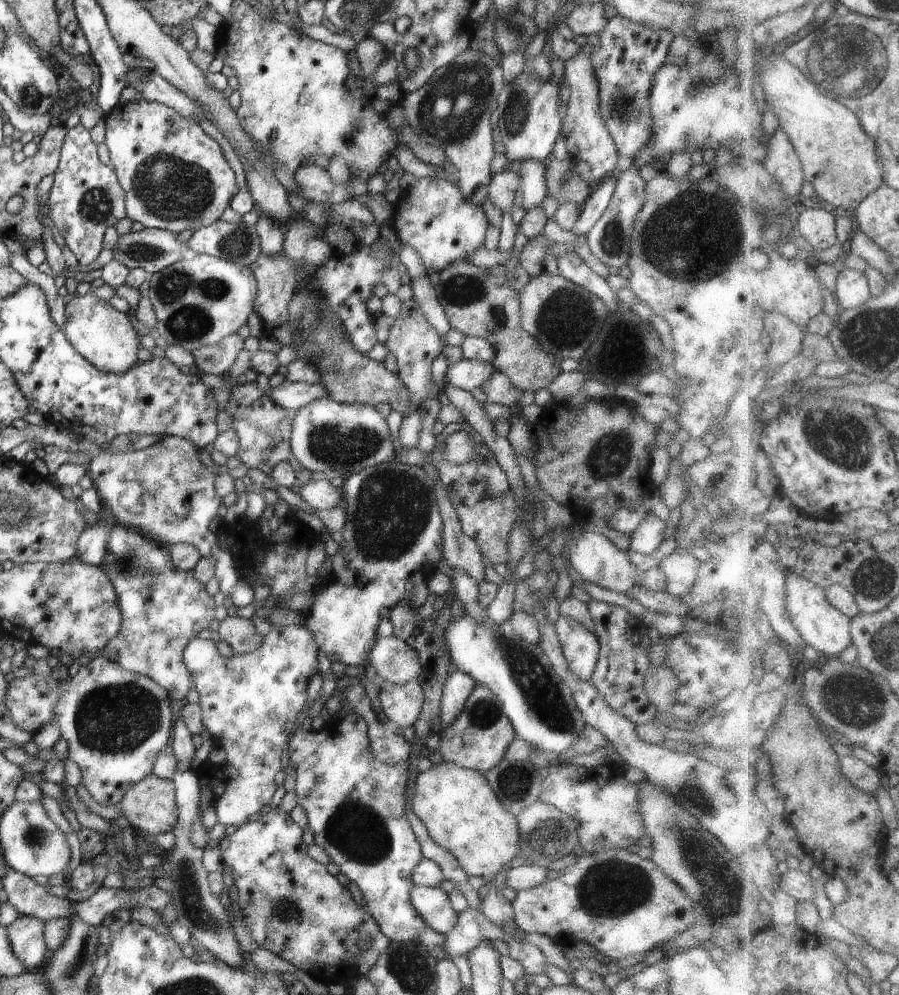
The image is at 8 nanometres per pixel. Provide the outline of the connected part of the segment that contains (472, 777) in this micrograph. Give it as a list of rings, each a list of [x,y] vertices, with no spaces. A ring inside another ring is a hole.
[[[446,761],[418,773],[411,804],[436,844],[452,852],[468,876],[492,881],[500,870],[509,870],[510,861],[522,856],[517,817],[496,796],[484,773]]]

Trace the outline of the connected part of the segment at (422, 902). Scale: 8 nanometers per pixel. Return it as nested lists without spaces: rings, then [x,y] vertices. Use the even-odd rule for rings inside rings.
[[[413,885],[410,896],[414,908],[434,931],[446,936],[454,928],[459,913],[441,887]]]

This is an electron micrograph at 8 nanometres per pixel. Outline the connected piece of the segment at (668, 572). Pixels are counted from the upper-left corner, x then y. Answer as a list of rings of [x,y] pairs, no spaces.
[[[694,551],[685,555],[670,554],[659,564],[666,576],[667,588],[664,591],[683,598],[694,584],[700,564],[701,556]]]

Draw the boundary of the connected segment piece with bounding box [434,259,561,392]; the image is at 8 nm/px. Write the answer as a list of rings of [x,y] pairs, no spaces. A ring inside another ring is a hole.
[[[467,259],[452,261],[439,272],[441,280],[434,288],[435,296],[445,308],[451,328],[468,337],[484,337],[493,346],[495,357],[491,363],[496,371],[505,374],[515,387],[536,392],[546,389],[560,374],[561,359],[546,352],[540,341],[523,329],[519,291],[507,285],[507,271],[504,265],[480,268]]]

